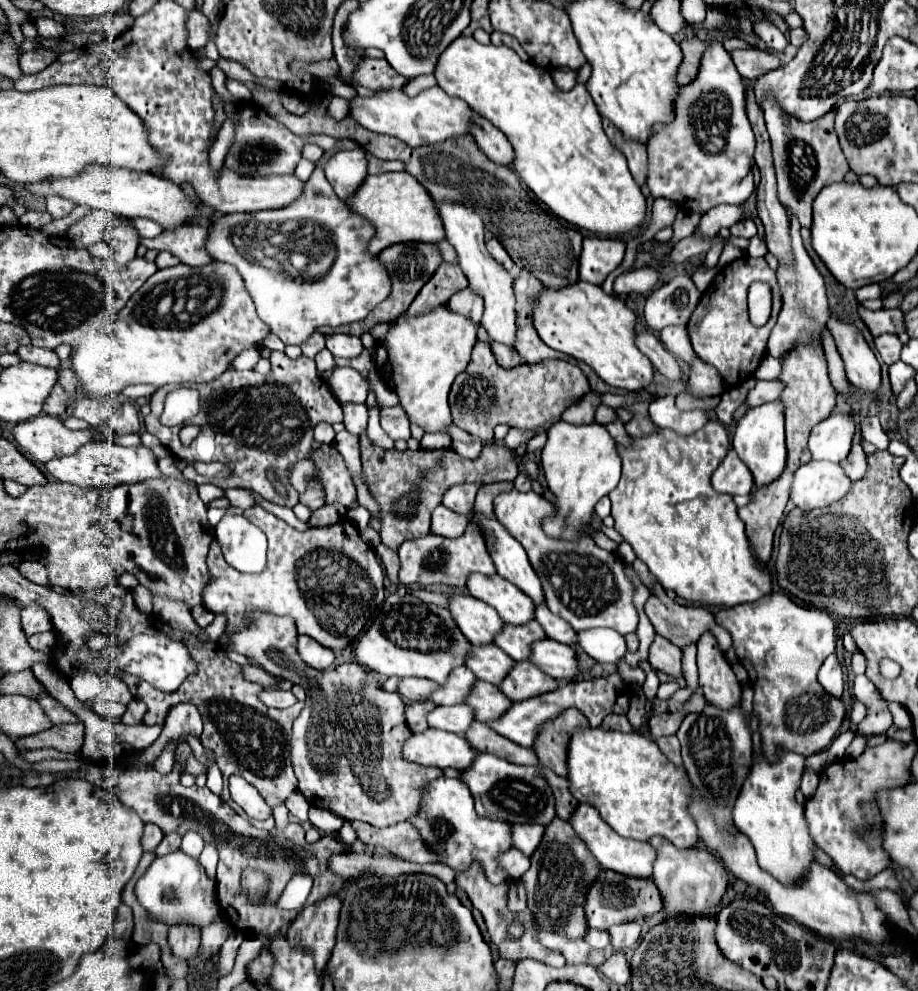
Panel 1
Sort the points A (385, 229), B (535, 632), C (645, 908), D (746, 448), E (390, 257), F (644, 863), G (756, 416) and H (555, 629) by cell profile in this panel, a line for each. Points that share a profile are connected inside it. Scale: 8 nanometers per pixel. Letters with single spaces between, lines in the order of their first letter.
A
B
C
D G
E
F
H

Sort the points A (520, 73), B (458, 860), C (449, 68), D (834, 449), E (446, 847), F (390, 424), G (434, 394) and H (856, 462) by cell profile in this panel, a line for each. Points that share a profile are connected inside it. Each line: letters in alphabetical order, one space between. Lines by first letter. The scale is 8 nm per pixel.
A C
B E
D
F
G
H

